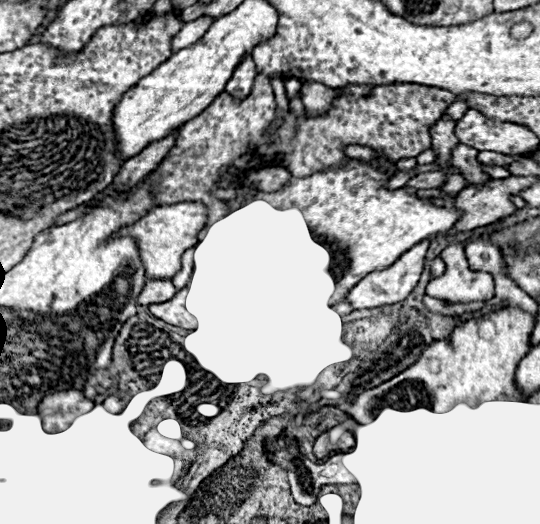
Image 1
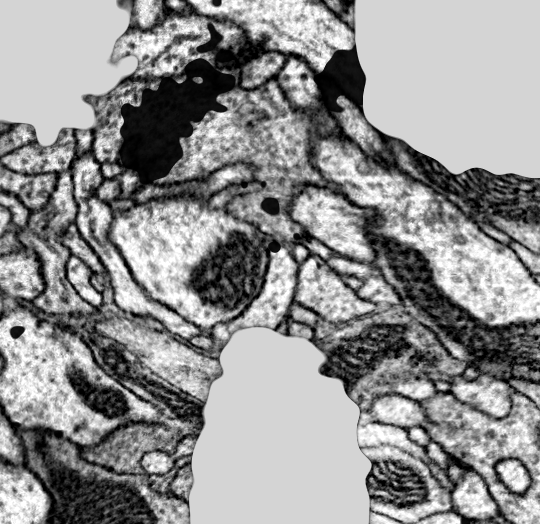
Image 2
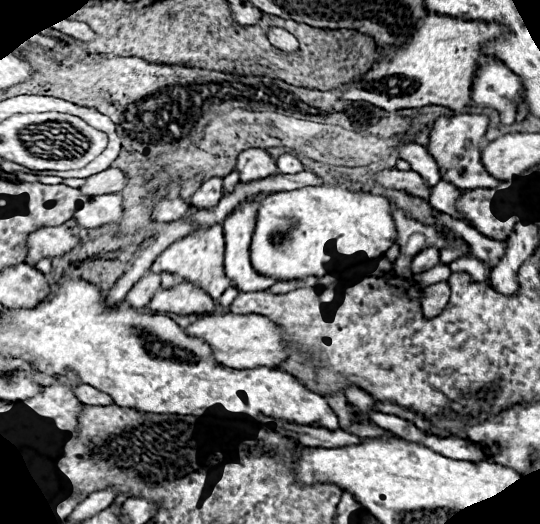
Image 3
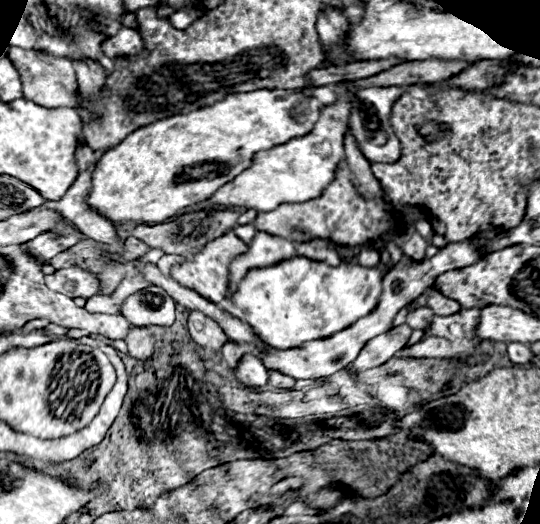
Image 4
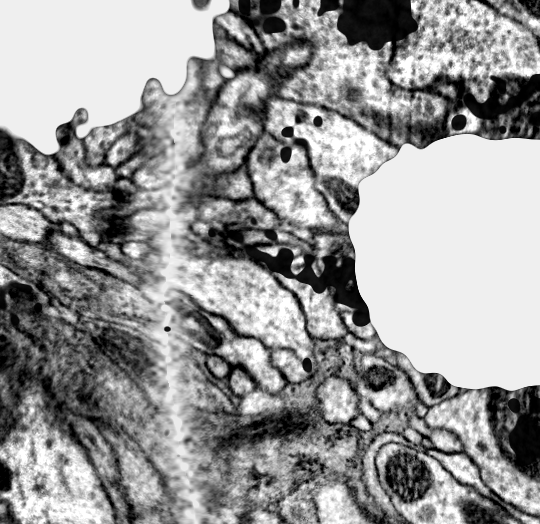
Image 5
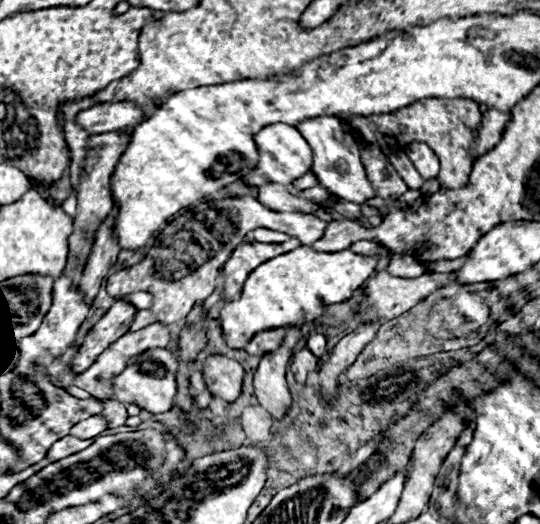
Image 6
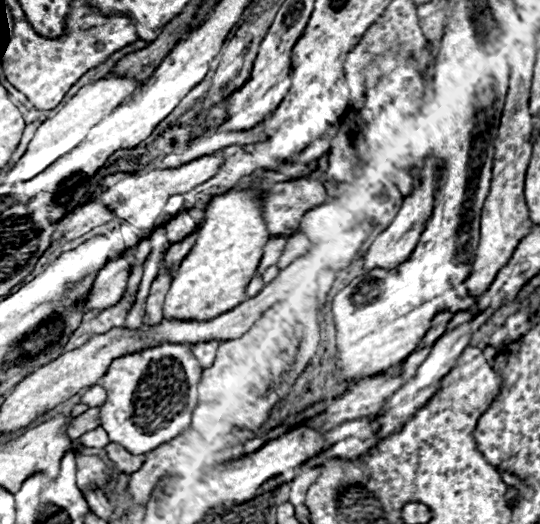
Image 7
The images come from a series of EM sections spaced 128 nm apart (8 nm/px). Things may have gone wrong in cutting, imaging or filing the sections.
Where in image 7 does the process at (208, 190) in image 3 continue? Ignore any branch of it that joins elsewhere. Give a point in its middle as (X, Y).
(180, 224)

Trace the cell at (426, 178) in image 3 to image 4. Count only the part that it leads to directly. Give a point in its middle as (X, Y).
(422, 318)

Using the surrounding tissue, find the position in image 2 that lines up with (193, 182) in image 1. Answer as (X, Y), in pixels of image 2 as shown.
(332, 177)

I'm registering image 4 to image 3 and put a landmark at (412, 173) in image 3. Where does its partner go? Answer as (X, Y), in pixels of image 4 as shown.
(414, 338)

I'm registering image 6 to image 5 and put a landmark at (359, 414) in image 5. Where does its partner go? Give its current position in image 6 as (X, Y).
(195, 397)

